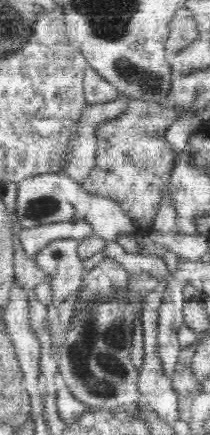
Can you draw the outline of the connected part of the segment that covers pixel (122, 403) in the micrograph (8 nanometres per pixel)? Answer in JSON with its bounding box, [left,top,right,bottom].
[33,239,164,411]

